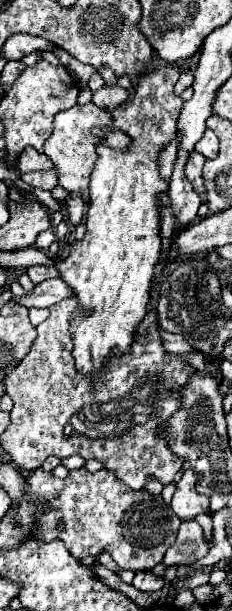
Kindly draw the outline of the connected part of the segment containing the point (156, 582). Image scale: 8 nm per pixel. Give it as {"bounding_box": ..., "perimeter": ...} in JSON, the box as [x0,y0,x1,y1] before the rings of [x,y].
{"bounding_box":[134,572,164,592],"perimeter":[[[140,572],[140,574],[148,574],[148,578],[134,578],[134,586],[144,586],[144,592],[154,592],[154,590],[160,590],[164,586],[164,578],[162,576],[156,576],[154,572]]]}

